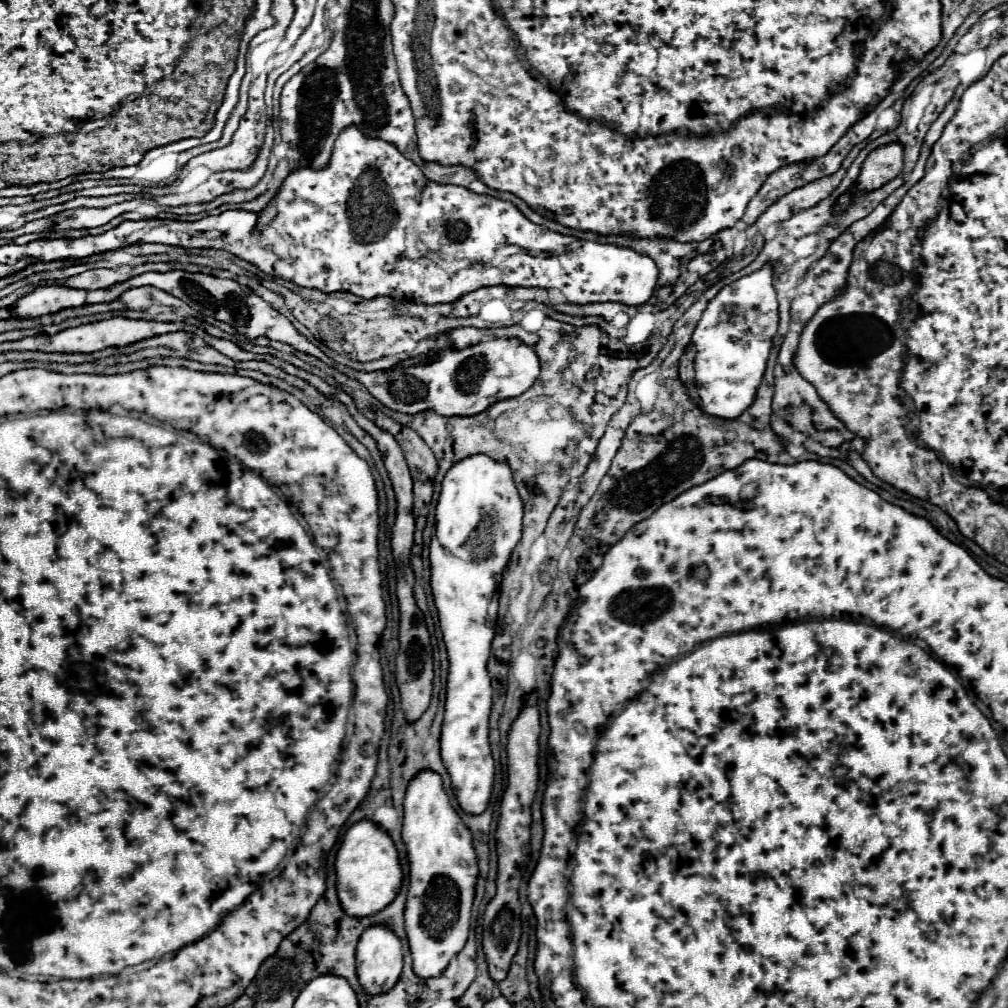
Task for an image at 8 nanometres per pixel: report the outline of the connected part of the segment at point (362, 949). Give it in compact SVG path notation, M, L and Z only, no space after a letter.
M368 927L358 939L356 975L368 995L388 993L402 971L402 943L388 927Z

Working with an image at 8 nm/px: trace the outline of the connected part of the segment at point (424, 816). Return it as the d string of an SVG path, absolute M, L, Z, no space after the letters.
M432 771L418 773L406 791L404 799L404 827L402 841L406 843L408 861L410 861L410 887L406 901L406 935L410 937L410 953L412 953L412 969L418 977L430 979L438 977L448 963L464 949L468 931L470 931L470 911L474 901L474 885L478 877L476 853L472 847L472 833L464 827L460 817L450 805L446 791L442 789L440 775Z

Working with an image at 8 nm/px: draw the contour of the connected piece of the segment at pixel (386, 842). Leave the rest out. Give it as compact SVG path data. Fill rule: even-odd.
M358 821L346 831L342 845L336 853L334 867L338 901L342 901L342 909L346 909L350 917L370 917L382 911L386 905L390 905L390 901L394 901L402 885L398 851L390 835L372 821Z

